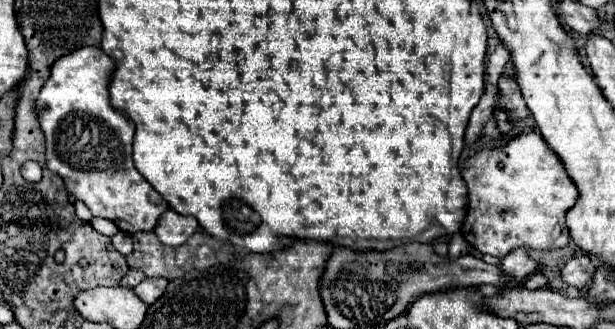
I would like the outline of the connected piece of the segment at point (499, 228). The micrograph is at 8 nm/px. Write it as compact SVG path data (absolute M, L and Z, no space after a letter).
M524 132L502 148L484 148L474 154L462 180L468 186L468 214L462 236L482 254L504 258L516 248L552 250L570 242L564 222L566 212L578 200L578 188L566 176L562 162L538 132Z

